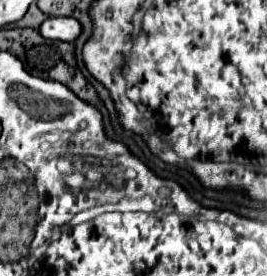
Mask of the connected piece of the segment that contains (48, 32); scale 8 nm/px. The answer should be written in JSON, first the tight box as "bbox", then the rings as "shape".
{"bbox":[38,18,82,42],"shape":[[[48,18],[38,30],[44,38],[64,42],[74,42],[82,34],[82,26],[76,18]]]}

